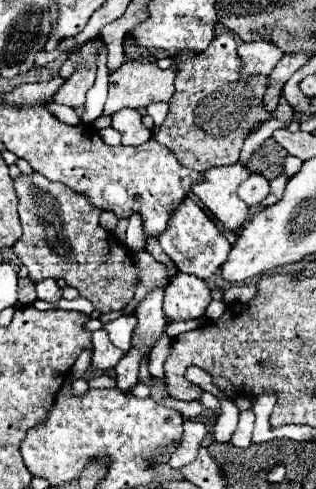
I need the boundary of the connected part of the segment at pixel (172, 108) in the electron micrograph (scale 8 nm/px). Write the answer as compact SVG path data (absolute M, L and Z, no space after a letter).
M225 32L213 38L205 54L179 64L175 78L175 94L169 102L169 114L153 138L175 152L181 166L203 172L209 166L227 166L239 160L247 134L265 120L293 120L293 106L281 94L277 110L265 110L265 86L269 78L241 76L241 58L237 58L237 42Z

